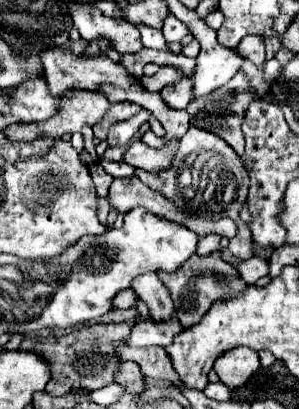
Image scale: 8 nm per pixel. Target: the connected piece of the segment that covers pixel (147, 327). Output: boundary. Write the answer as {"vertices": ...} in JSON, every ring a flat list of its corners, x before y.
{"vertices":[[173,315,165,321,155,321,153,317,135,317,135,325,131,327,129,335,125,337,125,347,145,347,145,345,159,345,169,347,173,337,185,331,185,327,179,323,179,319]]}

